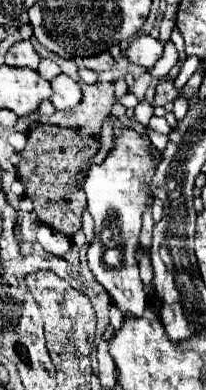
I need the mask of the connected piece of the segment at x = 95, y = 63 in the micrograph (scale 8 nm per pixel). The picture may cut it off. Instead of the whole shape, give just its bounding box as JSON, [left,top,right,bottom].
[84,52,114,72]

